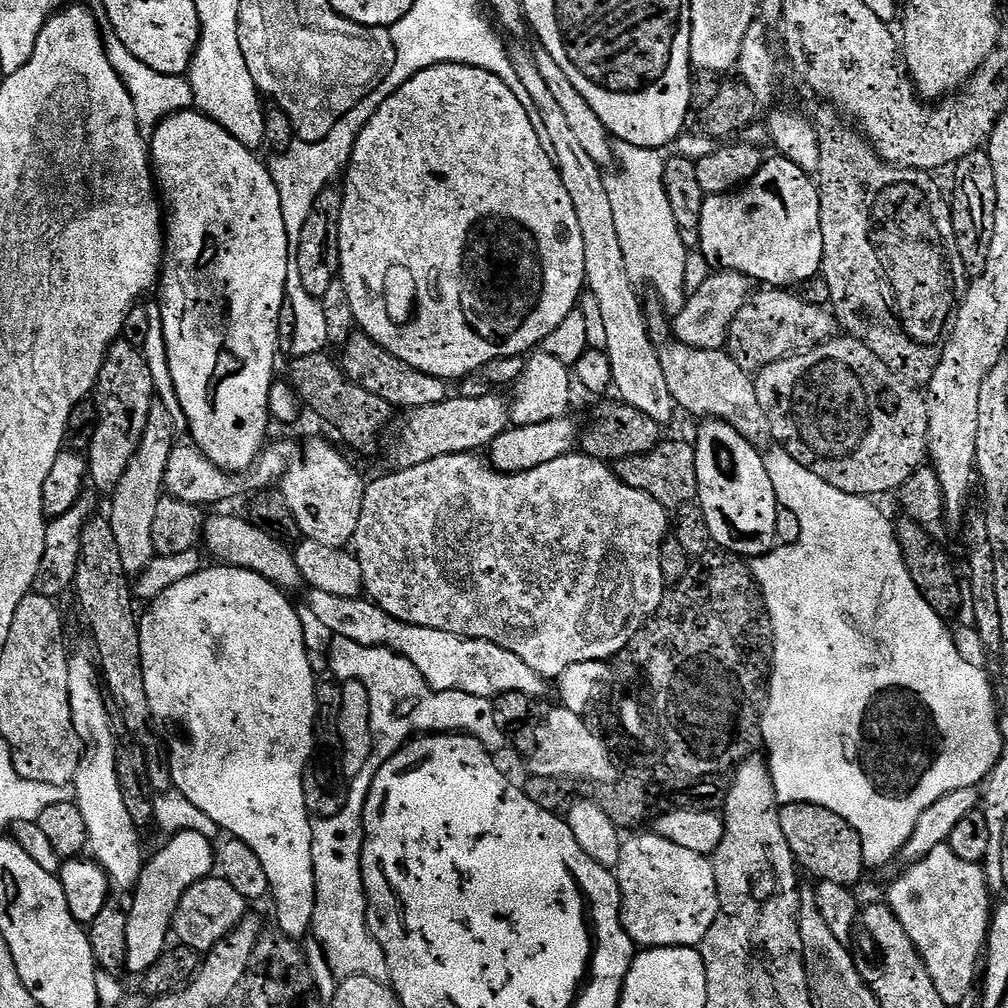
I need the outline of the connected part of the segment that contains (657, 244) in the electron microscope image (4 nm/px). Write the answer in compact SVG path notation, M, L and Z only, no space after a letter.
M617 143L614 160L617 165L620 163L620 173L617 176L605 175L604 181L606 194L610 194L610 206L614 209L614 226L618 230L618 242L622 242L627 273L638 286L646 282L653 284L660 291L658 296L664 306L675 309L676 296L685 295L688 252L684 249L685 233L681 232L674 218L674 210L666 194L665 157L655 148Z

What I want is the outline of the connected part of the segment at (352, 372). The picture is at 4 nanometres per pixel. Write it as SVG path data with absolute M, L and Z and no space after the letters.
M359 330L353 331L339 352L338 362L347 379L362 389L376 394L393 409L404 408L403 411L408 412L422 406L437 405L438 402L449 397L447 381L440 380L434 375L426 375L420 370L414 370L413 367L406 367L400 359L394 358L394 354L390 354L385 348L375 344L369 336L365 336Z

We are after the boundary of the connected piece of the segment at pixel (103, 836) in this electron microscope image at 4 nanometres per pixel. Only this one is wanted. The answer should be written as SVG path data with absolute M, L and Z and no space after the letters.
M73 651L68 658L68 701L76 739L81 746L80 765L74 781L74 803L82 810L82 818L86 818L88 848L93 852L91 855L95 862L104 869L115 887L117 884L120 888L132 890L140 880L140 873L146 868L144 852L140 849L141 833L130 818L130 810L120 789L118 743L116 744L116 736L112 733L114 716L102 687L97 661L89 656L84 652Z

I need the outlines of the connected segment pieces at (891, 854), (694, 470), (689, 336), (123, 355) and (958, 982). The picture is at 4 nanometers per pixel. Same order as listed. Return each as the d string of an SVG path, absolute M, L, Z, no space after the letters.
M772 446L764 456L766 474L770 474L770 482L774 482L776 503L781 508L794 510L798 514L798 522L802 526L802 534L796 544L777 546L765 556L755 557L750 567L752 577L760 585L760 593L764 595L764 605L772 619L772 637L774 638L774 654L772 655L772 679L768 681L768 698L760 717L759 735L764 736L764 744L768 747L766 759L772 771L772 781L776 796L785 804L813 804L826 806L826 810L834 810L838 818L846 818L850 826L860 835L864 847L864 863L869 869L880 868L899 857L900 851L906 846L910 834L914 834L914 826L918 826L918 818L938 802L938 798L946 798L954 790L975 788L987 781L988 775L1000 760L1000 725L998 723L998 707L992 697L994 684L988 681L988 672L983 668L968 665L962 654L958 654L958 646L953 633L948 632L949 625L926 602L926 598L918 590L906 562L902 558L902 550L896 541L896 529L893 521L887 520L871 499L846 494L834 486L830 486L818 474L814 474L806 466L802 466L787 450Z
M668 440L657 444L654 450L646 454L634 454L630 458L615 461L614 471L618 479L642 494L650 494L663 508L679 510L691 504L698 496L698 466L696 449L684 440Z
M716 270L708 275L712 276L706 277L697 286L696 293L692 297L689 295L683 301L684 309L682 304L675 313L677 316L674 316L674 336L679 343L686 346L694 346L702 350L723 349L727 345L728 331L738 310L742 310L742 306L748 303L754 288L747 276L737 272Z
M124 339L113 340L108 347L108 353L104 359L104 365L100 371L100 377L96 379L94 389L94 403L96 406L96 433L90 442L86 453L88 462L88 474L91 483L96 483L106 494L111 493L130 466L131 459L135 457L135 452L139 448L143 430L146 428L147 418L150 410L157 399L156 388L150 374L150 367L146 364L141 349L130 346L130 342Z
M939 844L926 854L926 858L909 863L904 872L888 888L886 902L894 910L894 914L910 934L910 942L918 950L918 954L926 962L926 970L930 970L930 978L934 980L934 987L950 1006L960 1004L972 992L972 987L977 987L978 972L976 967L981 967L982 957L986 952L988 942L988 928L992 925L994 911L994 896L988 886L988 879L983 867L974 861L958 858L948 844Z

